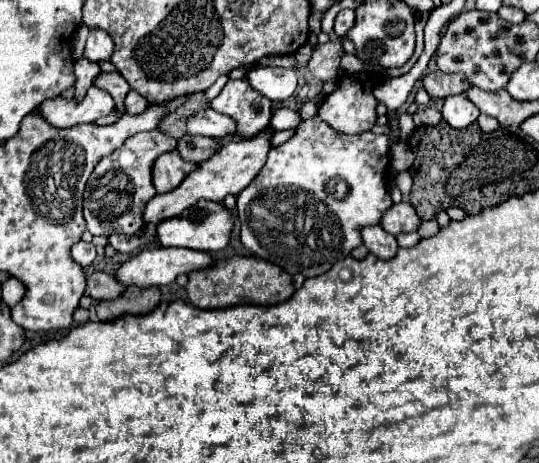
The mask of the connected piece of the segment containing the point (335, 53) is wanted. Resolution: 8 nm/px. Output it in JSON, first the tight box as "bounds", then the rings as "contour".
{"bounds":[308,38,344,82],"contour":[[[340,38],[330,40],[326,44],[318,44],[312,52],[308,68],[310,68],[314,78],[326,82],[326,80],[336,76],[336,70],[338,70],[342,56],[344,56],[344,44],[342,44]]]}

